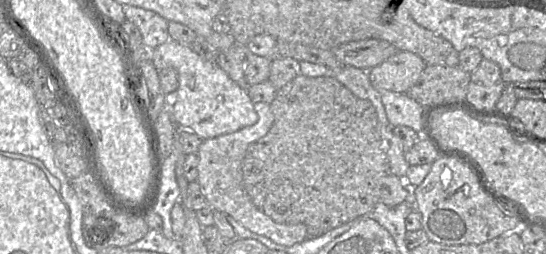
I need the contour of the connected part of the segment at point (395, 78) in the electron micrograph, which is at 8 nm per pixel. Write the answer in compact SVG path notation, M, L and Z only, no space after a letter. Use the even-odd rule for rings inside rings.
M397 51L367 72L377 90L405 94L418 81L426 66L427 64L418 55Z

